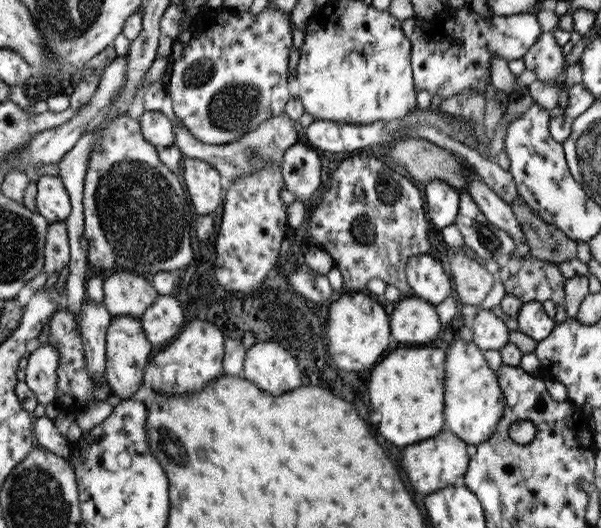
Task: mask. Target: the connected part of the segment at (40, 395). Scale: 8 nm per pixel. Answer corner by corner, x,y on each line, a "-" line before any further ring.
49,344
33,350
23,360
24,382
39,404
49,404
55,398
57,361
57,347

